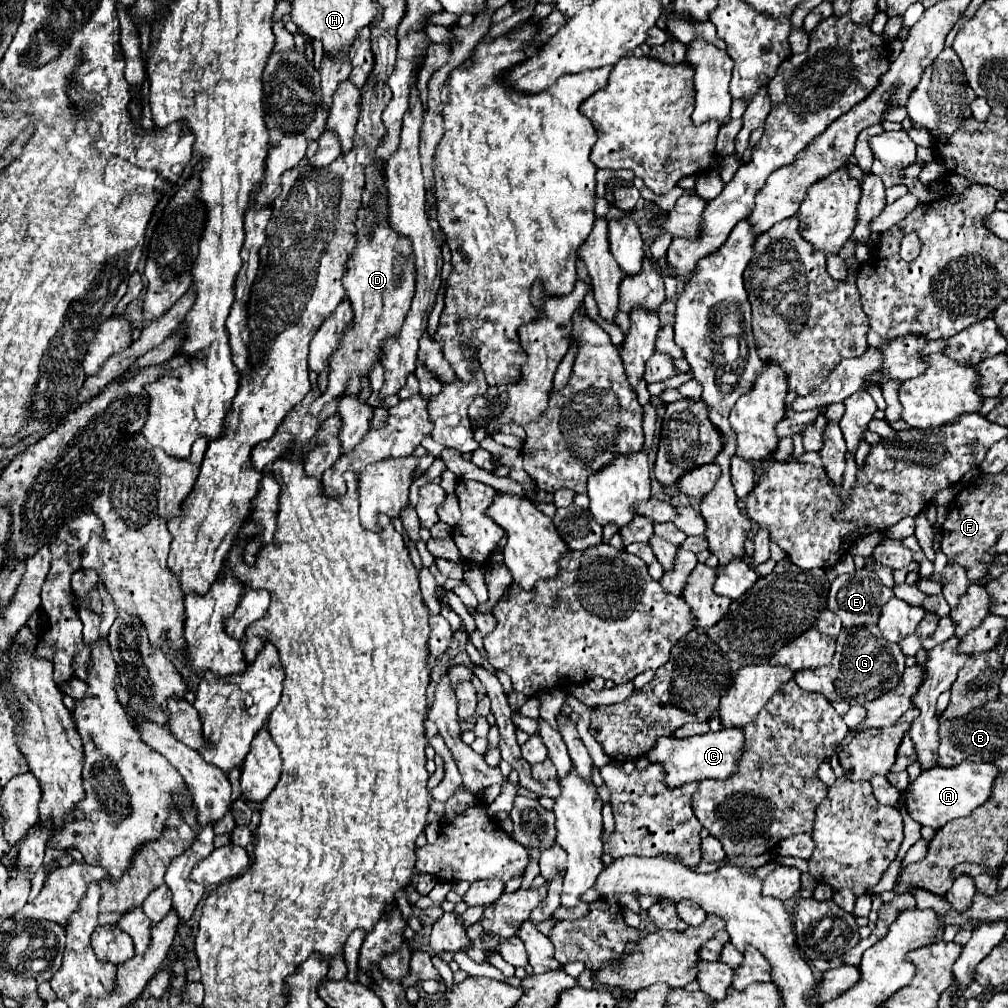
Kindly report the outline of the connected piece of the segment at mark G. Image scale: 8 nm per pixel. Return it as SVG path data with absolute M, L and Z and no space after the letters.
M876 625L846 627L840 631L840 635L836 639L836 653L834 653L830 665L818 667L818 669L804 669L802 673L794 673L794 681L806 691L822 693L830 701L846 701L850 705L862 705L864 701L874 701L876 697L880 697L882 693L886 693L898 685L898 681L902 679L902 673L904 673L904 659L906 657L902 655L900 647L896 643L886 641Z

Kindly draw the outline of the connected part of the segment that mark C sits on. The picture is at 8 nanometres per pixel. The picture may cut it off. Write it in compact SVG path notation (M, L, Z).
M740 727L722 729L718 733L704 733L688 739L676 739L676 737L658 737L654 749L646 753L644 757L650 763L660 763L666 769L666 785L668 787L682 787L684 783L692 781L704 781L704 779L726 779L736 773L738 759L742 755L744 747L744 733Z

